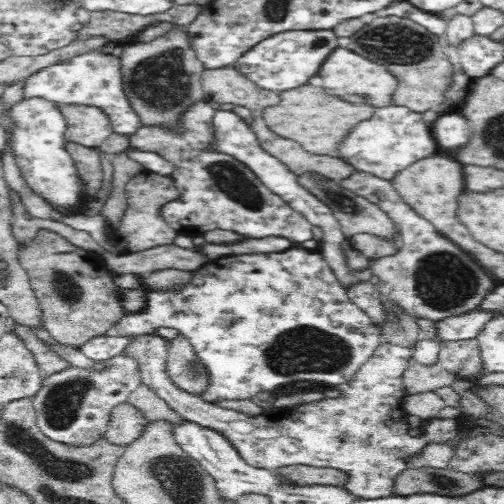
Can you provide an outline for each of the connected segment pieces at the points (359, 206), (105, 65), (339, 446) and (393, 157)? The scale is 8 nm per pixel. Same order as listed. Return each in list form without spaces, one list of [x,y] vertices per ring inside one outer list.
[[[306,172],[306,174],[297,175],[298,184],[301,184],[310,193],[313,193],[321,202],[324,202],[337,218],[346,238],[350,239],[355,234],[372,234],[378,236],[386,242],[396,242],[397,227],[386,213],[384,213],[376,204],[368,200],[355,196],[352,192],[347,192],[345,188],[338,186],[337,181],[325,178],[317,178],[316,172]]]
[[[124,40],[109,41],[100,50],[40,69],[23,82],[23,99],[47,100],[58,106],[77,104],[102,109],[109,116],[113,131],[125,135],[134,134],[139,129],[139,118],[126,100],[117,57],[125,43]]]
[[[150,334],[140,336],[139,340],[136,340],[132,345],[129,345],[126,350],[128,354],[132,355],[137,361],[138,365],[140,365],[140,374],[142,382],[149,386],[154,392],[167,402],[167,405],[182,419],[188,419],[194,421],[198,424],[205,425],[206,427],[210,427],[213,429],[217,429],[220,432],[225,433],[226,438],[238,449],[240,456],[254,468],[266,469],[272,472],[275,468],[282,468],[283,466],[294,466],[294,464],[304,464],[306,466],[314,466],[318,468],[335,468],[336,470],[341,470],[344,474],[348,474],[348,480],[346,480],[346,490],[348,492],[352,492],[357,497],[362,497],[365,499],[379,499],[382,497],[390,497],[394,495],[394,485],[396,485],[396,480],[398,476],[401,476],[402,472],[407,469],[405,463],[403,462],[404,458],[407,456],[414,456],[415,454],[419,454],[422,450],[423,446],[426,446],[428,443],[428,439],[426,436],[414,437],[410,436],[410,424],[407,423],[407,412],[404,408],[404,403],[406,402],[406,397],[408,392],[406,392],[406,387],[403,384],[403,372],[406,372],[406,367],[412,361],[411,355],[412,351],[410,348],[404,346],[404,343],[401,344],[382,344],[380,347],[374,351],[374,354],[370,356],[370,358],[352,375],[352,378],[345,382],[344,385],[338,385],[336,388],[340,389],[340,396],[338,398],[324,398],[324,400],[313,401],[311,403],[302,403],[296,405],[294,407],[283,407],[277,410],[273,410],[269,414],[258,415],[258,416],[248,416],[243,412],[238,412],[236,410],[227,409],[221,407],[218,404],[214,403],[206,403],[199,395],[188,394],[176,388],[171,382],[170,379],[167,378],[167,374],[165,373],[165,360],[167,359],[166,354],[168,352],[166,340],[160,337],[154,337]]]
[[[386,104],[377,107],[370,120],[358,124],[354,132],[346,136],[348,140],[342,142],[340,158],[351,164],[356,171],[390,180],[396,172],[404,170],[413,162],[434,155],[437,144],[430,127],[422,113],[412,112],[404,106]]]

